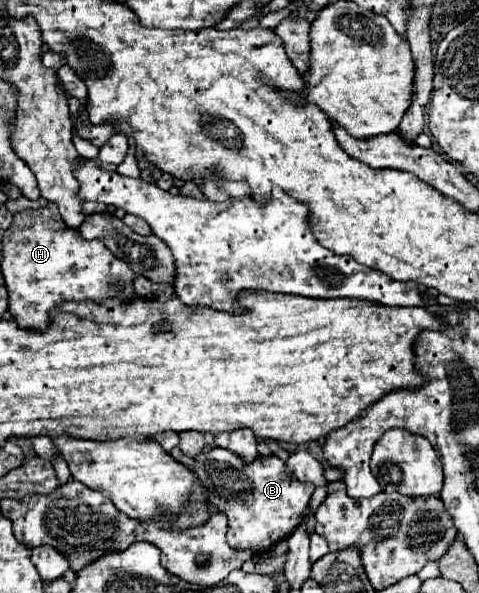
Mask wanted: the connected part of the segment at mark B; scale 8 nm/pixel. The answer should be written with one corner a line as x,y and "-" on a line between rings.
213,447
209,453
201,453
195,459
195,473
199,481
209,487
217,483
217,489
225,489
225,515
229,519
227,543
237,551
267,553
287,535
291,535
303,521
315,487
301,483
293,473
287,473
285,461
277,455
255,457
245,463
227,449

